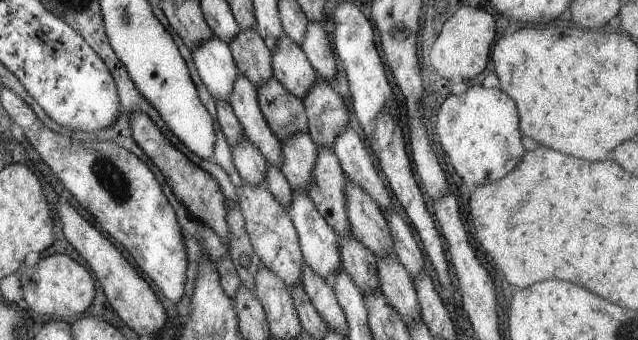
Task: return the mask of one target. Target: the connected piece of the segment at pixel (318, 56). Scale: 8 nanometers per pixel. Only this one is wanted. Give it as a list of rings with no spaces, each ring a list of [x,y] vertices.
[[[309,21],[299,47],[307,56],[308,62],[317,72],[320,80],[328,80],[334,83],[337,74],[336,61],[331,41],[324,32],[324,27],[319,22]]]

